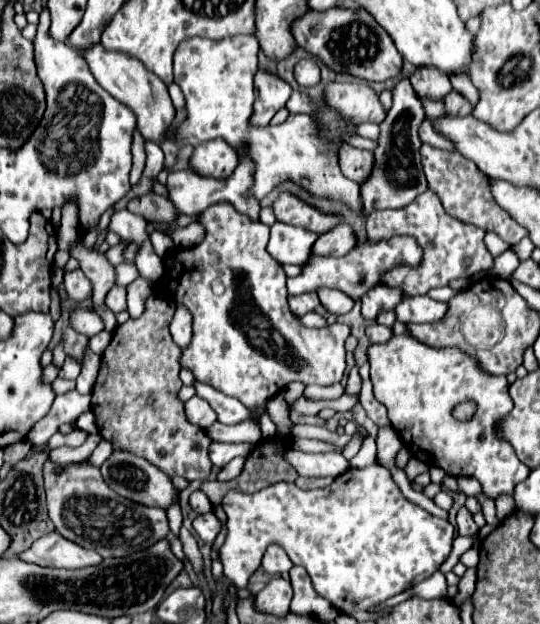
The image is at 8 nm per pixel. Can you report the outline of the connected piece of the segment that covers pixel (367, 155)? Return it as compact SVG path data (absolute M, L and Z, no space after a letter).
M343 144L339 148L339 166L347 178L361 184L371 174L371 152Z

